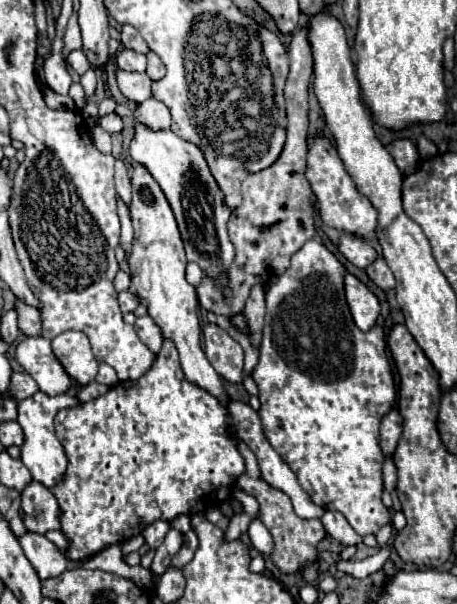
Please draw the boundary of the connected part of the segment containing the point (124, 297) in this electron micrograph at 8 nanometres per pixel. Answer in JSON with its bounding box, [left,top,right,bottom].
[118,290,140,312]

